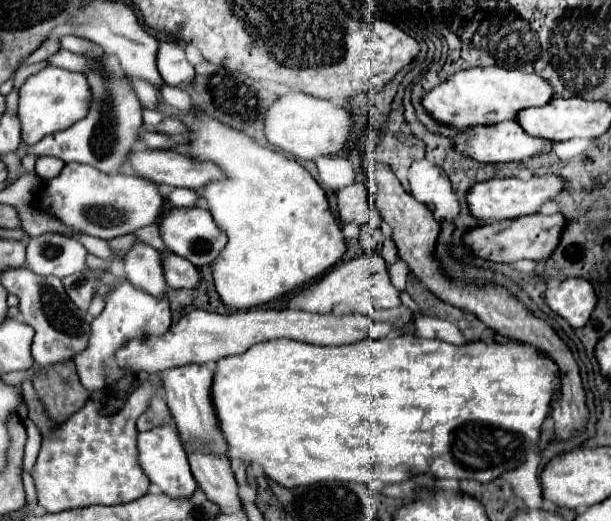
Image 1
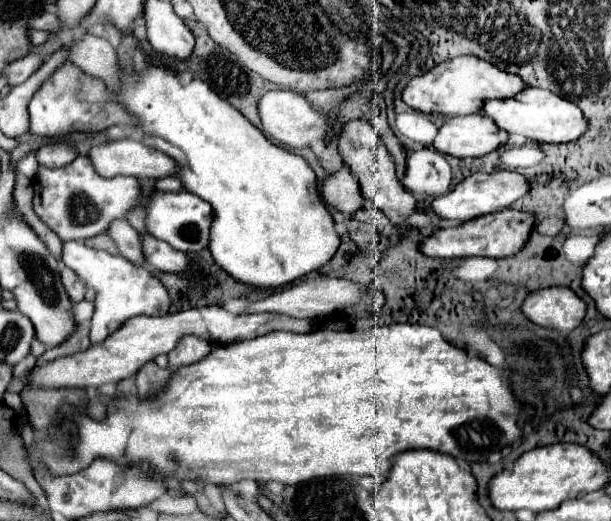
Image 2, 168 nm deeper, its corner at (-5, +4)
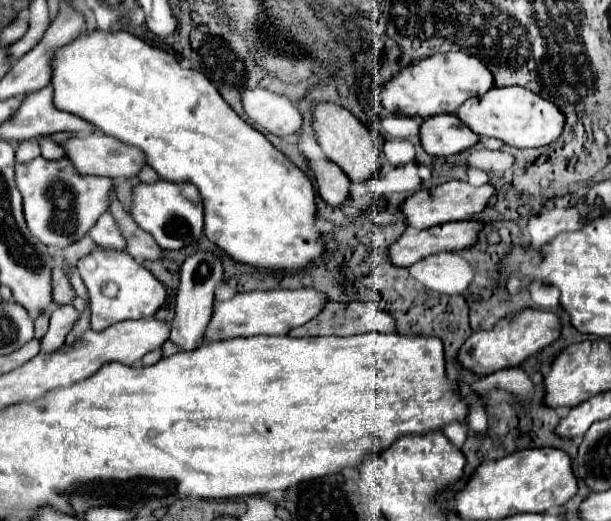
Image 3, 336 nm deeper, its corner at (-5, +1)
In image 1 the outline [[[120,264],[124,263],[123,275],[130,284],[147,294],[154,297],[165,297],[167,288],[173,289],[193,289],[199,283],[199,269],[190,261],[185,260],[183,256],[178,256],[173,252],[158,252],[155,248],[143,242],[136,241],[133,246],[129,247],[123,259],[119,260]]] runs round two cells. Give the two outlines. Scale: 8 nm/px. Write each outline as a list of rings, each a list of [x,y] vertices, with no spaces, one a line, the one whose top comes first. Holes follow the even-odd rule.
[[[136,241],[119,262],[124,263],[123,275],[130,284],[154,297],[165,297],[168,286],[161,267],[161,252]]]
[[[173,252],[161,253],[161,267],[164,269],[165,284],[173,289],[193,289],[202,277],[197,266]]]

